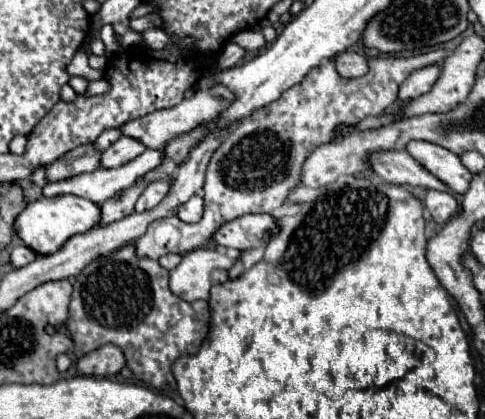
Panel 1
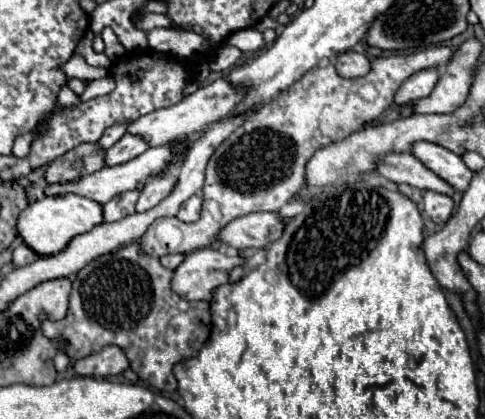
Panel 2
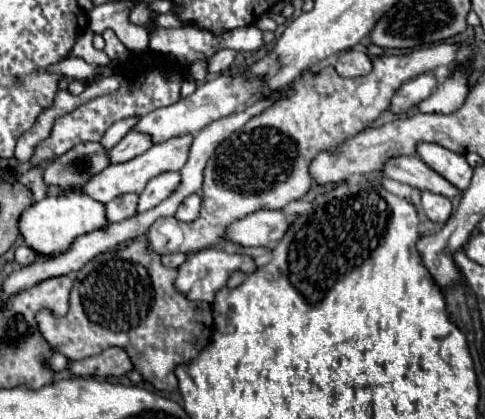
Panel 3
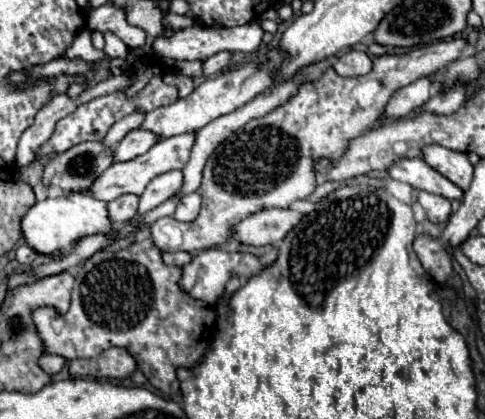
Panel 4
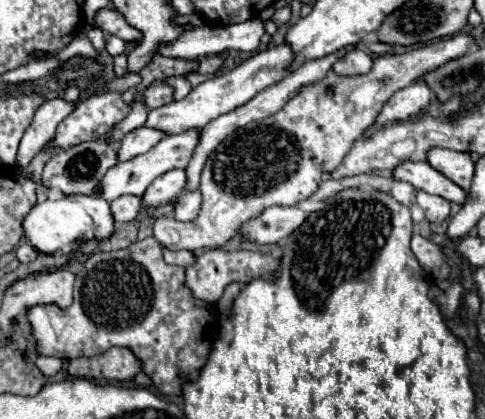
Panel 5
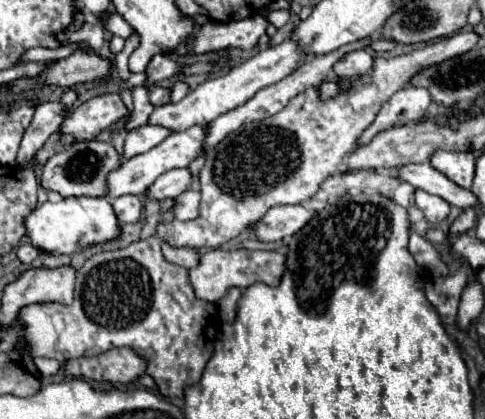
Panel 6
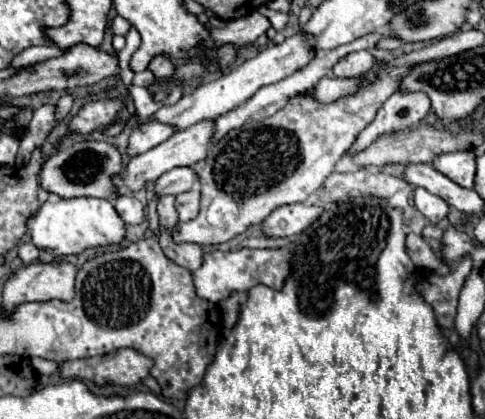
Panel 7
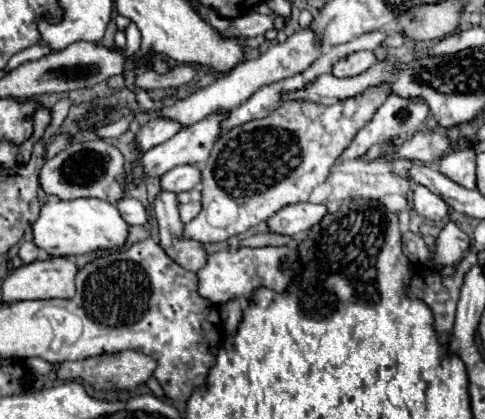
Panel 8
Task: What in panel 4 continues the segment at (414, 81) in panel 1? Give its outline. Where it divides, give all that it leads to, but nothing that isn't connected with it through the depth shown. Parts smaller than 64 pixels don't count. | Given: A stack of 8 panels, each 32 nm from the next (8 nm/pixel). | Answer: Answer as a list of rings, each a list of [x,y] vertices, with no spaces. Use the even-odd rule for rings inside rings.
[[[422,76],[418,80],[414,80],[412,84],[400,88],[388,102],[386,106],[386,114],[392,118],[402,118],[408,116],[412,110],[422,108],[422,104],[430,98],[430,88],[432,88],[432,80],[428,76]]]

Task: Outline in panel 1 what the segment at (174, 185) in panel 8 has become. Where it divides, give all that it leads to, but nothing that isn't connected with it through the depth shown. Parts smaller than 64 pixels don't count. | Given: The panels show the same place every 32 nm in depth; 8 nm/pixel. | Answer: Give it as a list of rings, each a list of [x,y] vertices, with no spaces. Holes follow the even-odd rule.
[[[164,180],[148,184],[148,188],[146,188],[146,190],[142,192],[142,196],[138,198],[134,210],[136,210],[136,212],[144,212],[144,210],[154,208],[154,206],[168,194],[168,190],[170,190],[170,182],[164,182]]]

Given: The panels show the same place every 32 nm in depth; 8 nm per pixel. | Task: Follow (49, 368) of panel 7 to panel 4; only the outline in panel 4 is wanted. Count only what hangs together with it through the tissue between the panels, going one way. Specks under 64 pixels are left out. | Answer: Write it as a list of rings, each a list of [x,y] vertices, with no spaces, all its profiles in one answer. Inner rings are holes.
[[[46,354],[46,356],[40,358],[38,364],[40,364],[48,374],[56,374],[56,372],[60,372],[60,370],[64,368],[66,358],[64,358],[64,356],[56,356],[56,354]]]

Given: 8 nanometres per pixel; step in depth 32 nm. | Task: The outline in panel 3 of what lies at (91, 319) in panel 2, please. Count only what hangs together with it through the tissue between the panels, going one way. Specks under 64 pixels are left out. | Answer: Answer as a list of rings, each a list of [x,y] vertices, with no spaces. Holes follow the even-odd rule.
[[[142,240],[104,252],[76,272],[66,318],[38,312],[36,320],[48,344],[68,360],[96,356],[110,346],[130,348],[134,370],[160,392],[176,390],[174,368],[190,362],[208,344],[212,334],[212,310],[206,302],[190,302],[176,288],[174,268],[166,268],[160,256]]]

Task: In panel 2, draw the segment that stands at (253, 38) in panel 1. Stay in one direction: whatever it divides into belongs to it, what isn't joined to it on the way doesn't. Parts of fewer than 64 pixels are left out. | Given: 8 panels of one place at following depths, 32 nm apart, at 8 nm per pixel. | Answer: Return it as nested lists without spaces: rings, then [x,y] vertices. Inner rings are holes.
[[[252,27],[234,32],[232,36],[228,36],[226,44],[232,44],[232,46],[240,48],[242,52],[252,52],[260,50],[261,47],[265,45],[265,41],[263,38],[263,33],[257,28]],[[256,36],[258,36],[258,40],[256,40],[256,42],[252,42],[252,38],[256,38]]]

